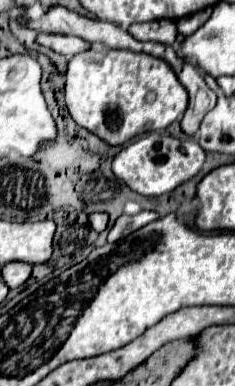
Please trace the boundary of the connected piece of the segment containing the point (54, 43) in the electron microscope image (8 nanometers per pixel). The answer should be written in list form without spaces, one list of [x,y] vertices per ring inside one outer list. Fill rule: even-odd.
[[[42,33],[38,35],[38,43],[62,55],[78,55],[90,49],[90,43],[86,43],[84,39],[76,35],[60,35],[60,33]]]

